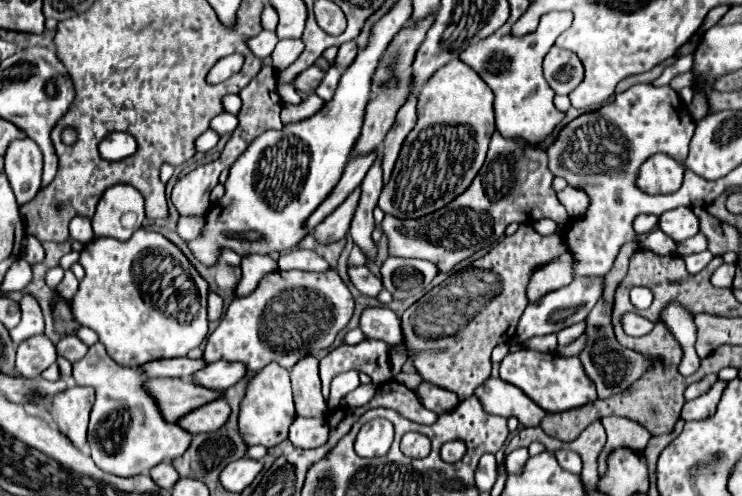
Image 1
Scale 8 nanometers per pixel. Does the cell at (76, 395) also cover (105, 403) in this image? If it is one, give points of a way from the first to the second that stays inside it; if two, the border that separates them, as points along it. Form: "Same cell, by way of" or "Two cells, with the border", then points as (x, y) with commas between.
Two cells, with the border (74, 383), (83, 386), (92, 386), (93, 390), (95, 390), (95, 401), (89, 416), (89, 427), (87, 430), (87, 451)

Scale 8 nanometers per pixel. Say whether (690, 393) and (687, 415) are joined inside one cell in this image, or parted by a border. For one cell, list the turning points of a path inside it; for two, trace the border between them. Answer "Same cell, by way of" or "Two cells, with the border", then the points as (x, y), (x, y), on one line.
Two cells, with the border (685, 401), (692, 401), (692, 399), (704, 395), (719, 379)

